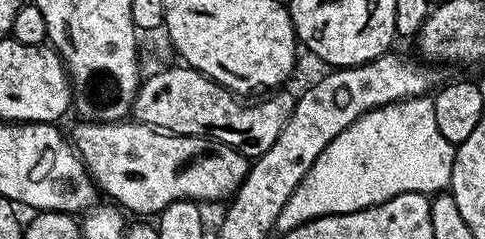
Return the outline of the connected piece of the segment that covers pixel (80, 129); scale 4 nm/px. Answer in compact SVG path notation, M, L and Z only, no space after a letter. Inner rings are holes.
M135 119L81 120L76 124L80 125L73 127L70 140L96 182L97 190L121 210L141 213L144 219L151 218L148 217L151 213L158 215L175 201L223 202L235 194L248 174L249 158L208 137L165 133Z

